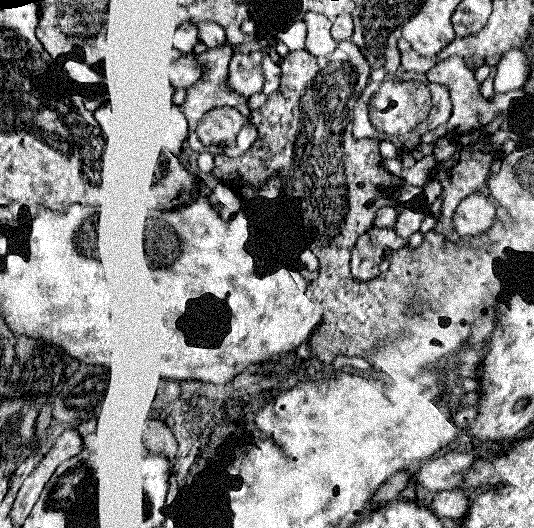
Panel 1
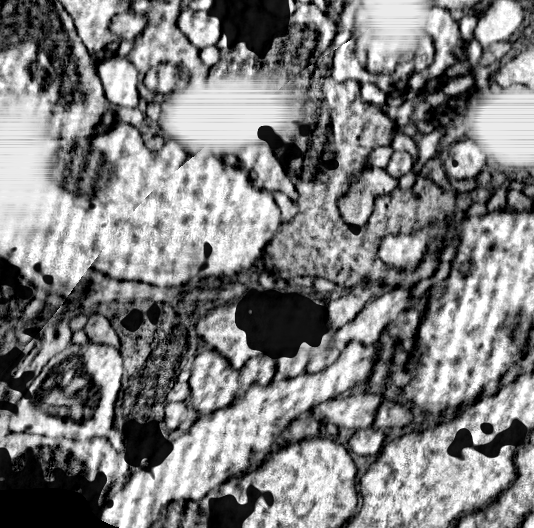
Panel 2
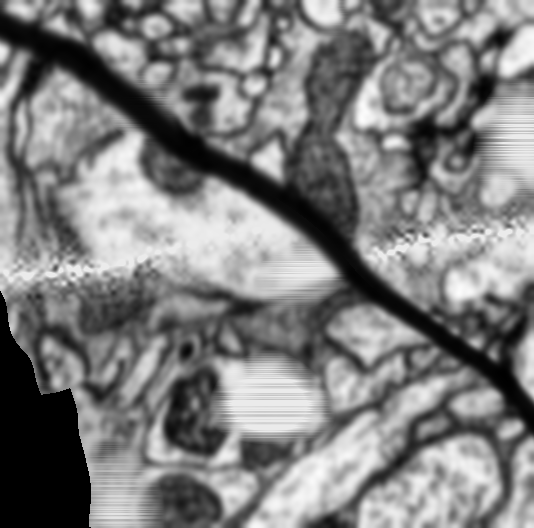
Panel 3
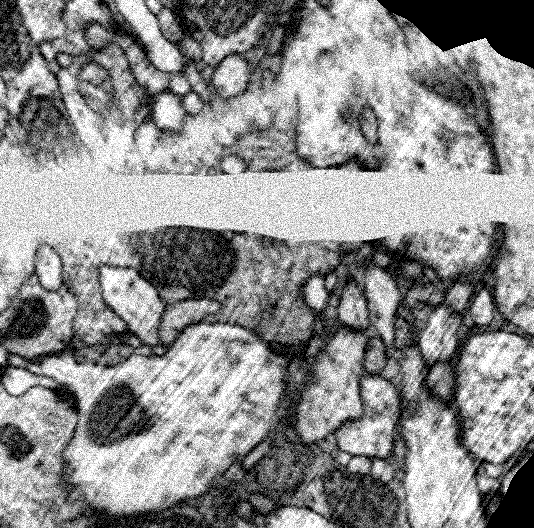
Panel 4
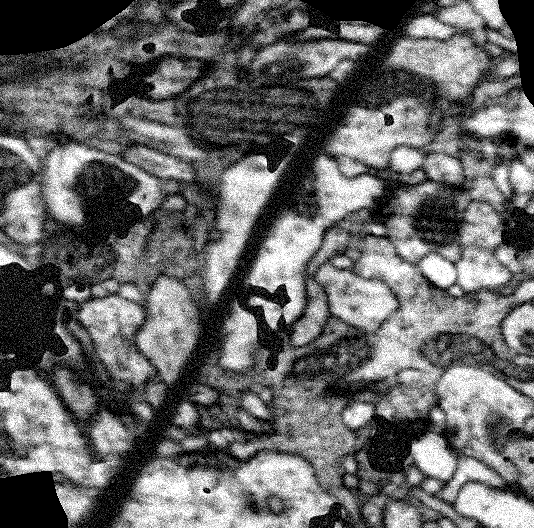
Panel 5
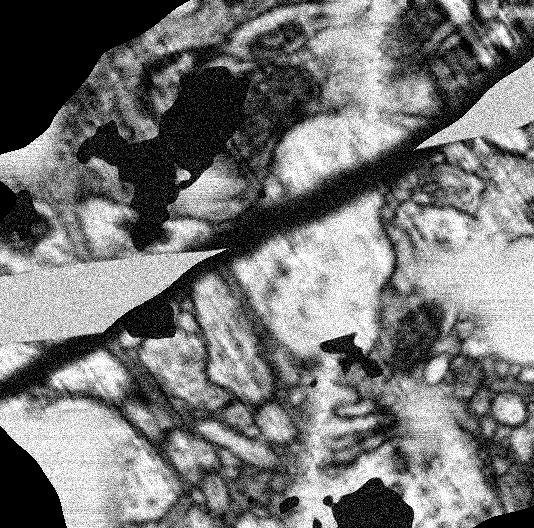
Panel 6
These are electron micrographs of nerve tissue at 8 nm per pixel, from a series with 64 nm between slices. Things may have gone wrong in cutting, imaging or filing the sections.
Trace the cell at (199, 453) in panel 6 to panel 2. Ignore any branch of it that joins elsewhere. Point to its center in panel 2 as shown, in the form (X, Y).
(360, 413)

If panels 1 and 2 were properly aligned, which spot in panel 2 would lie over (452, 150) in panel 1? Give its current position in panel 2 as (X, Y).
(441, 95)

